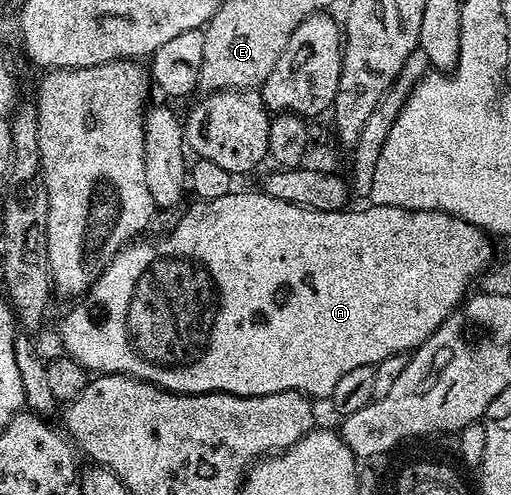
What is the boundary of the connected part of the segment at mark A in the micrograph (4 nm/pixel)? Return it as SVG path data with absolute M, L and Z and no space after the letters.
M234 191L223 195L223 199L197 201L182 215L181 222L170 231L169 237L163 238L157 246L138 240L114 255L88 293L84 294L83 300L73 303L66 311L61 321L61 345L65 348L62 350L94 374L126 373L172 393L230 393L240 397L258 397L279 391L299 391L310 399L328 398L340 377L354 367L375 367L391 355L417 350L466 300L469 284L472 281L474 284L494 260L490 238L485 230L462 217L452 217L450 213L439 211L415 211L374 204L370 204L369 209L353 208L344 211L308 209L295 203L283 203L283 199L275 199L264 191Z

